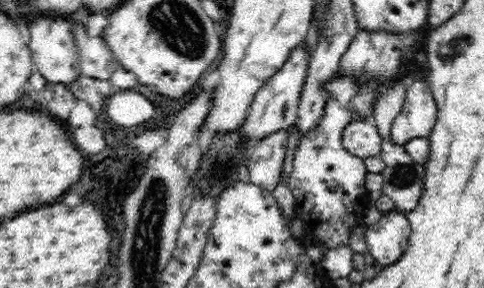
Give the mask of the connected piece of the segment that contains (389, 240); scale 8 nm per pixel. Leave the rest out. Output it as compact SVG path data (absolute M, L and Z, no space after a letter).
M394 210L368 226L364 238L371 257L380 268L400 260L409 246L410 235L411 226L405 212Z

